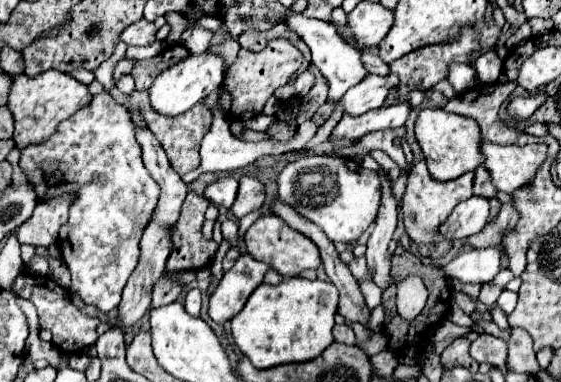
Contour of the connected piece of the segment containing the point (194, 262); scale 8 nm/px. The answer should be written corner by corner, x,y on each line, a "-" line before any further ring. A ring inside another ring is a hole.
187,193
179,221
173,229
173,253
167,259
167,271
197,271
213,263
219,245
207,241
201,233
209,201
197,193

